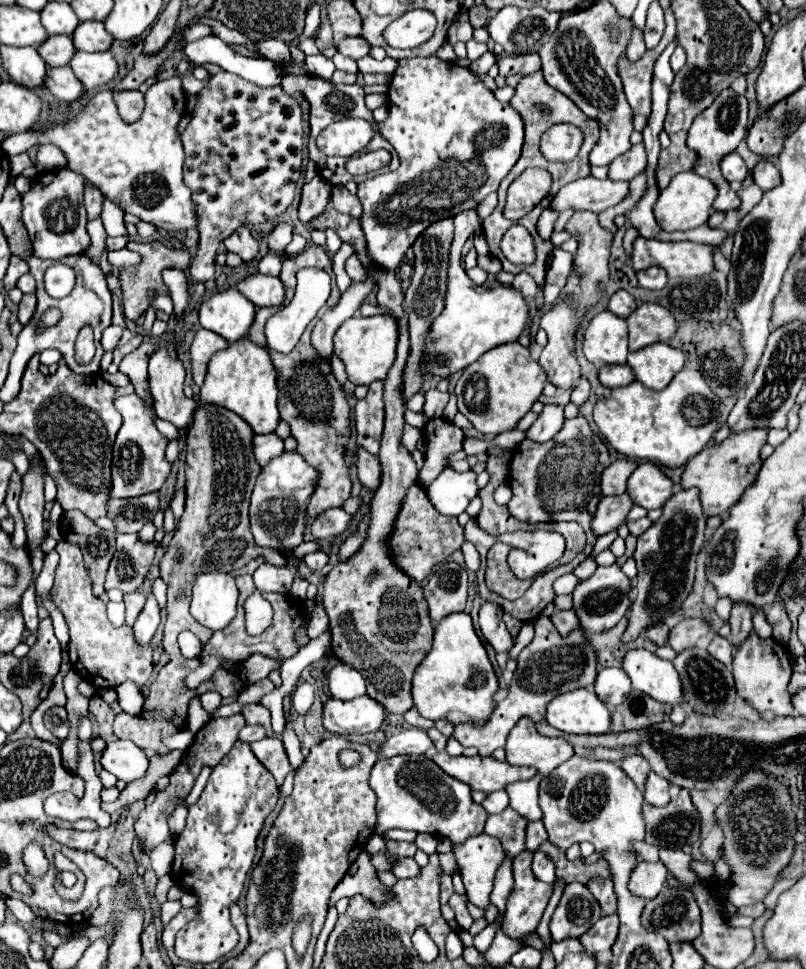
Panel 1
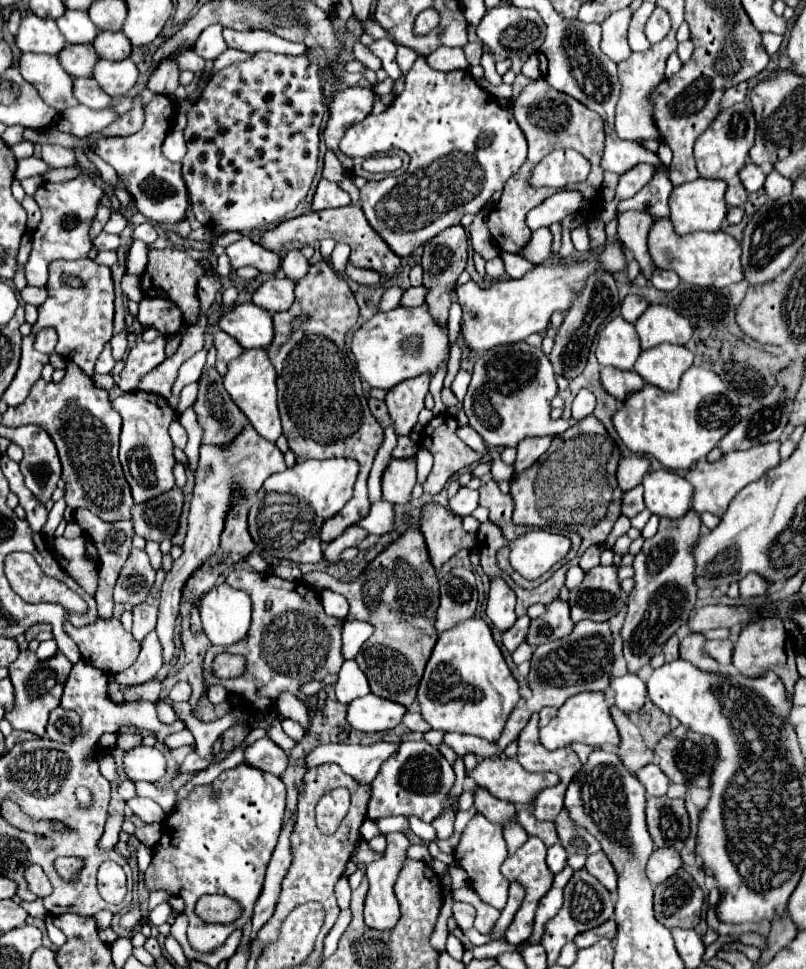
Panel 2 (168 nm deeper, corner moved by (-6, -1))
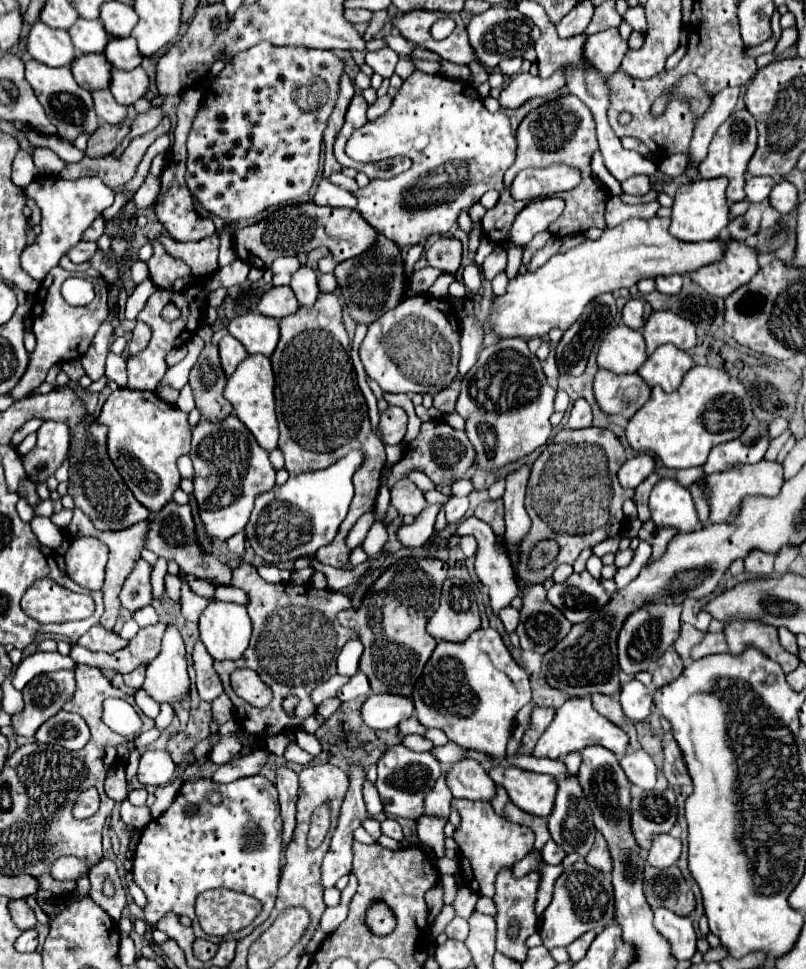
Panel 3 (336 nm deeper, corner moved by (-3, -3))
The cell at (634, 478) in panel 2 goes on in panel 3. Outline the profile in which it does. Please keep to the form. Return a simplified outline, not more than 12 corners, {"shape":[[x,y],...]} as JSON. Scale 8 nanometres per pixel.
{"shape":[[653,457],[627,459],[617,477],[621,487],[635,489],[653,473]]}

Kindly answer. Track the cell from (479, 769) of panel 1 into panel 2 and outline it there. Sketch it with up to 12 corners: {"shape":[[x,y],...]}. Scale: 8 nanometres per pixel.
{"shape":[[484,759],[468,773],[494,797],[532,805],[558,783],[516,759]]}

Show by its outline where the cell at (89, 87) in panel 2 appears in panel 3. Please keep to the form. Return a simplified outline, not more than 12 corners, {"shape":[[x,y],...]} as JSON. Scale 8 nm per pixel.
{"shape":[[107,89],[91,91],[101,121],[121,123],[127,109]]}

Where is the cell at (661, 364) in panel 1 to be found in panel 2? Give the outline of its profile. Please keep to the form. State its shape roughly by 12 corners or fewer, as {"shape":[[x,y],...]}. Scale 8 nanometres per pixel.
{"shape":[[682,345],[642,351],[634,371],[664,391],[678,389],[694,353]]}

